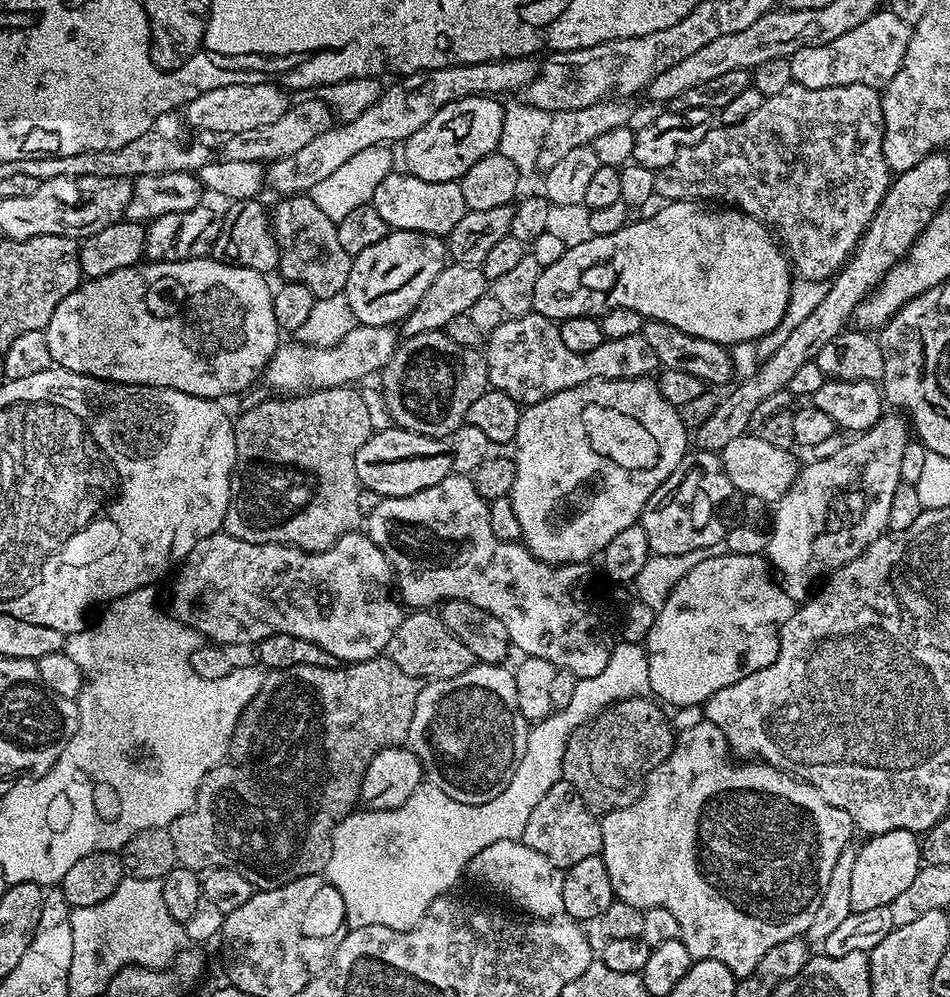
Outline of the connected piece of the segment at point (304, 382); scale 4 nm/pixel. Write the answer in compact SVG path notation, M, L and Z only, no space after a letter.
M357 324L336 345L329 348L310 347L299 342L281 343L264 367L263 383L268 383L276 394L316 392L320 388L342 388L355 385L356 380L375 377L396 353L397 329L392 326Z

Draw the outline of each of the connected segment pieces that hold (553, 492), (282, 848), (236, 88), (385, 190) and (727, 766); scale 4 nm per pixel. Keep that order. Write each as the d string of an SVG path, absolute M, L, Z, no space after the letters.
M648 378L591 380L588 384L574 386L570 390L562 390L558 394L547 396L537 404L527 405L520 413L518 434L514 441L515 448L516 473L510 499L514 506L514 515L518 518L520 540L524 547L530 554L534 554L534 558L547 564L583 564L591 561L591 556L592 559L599 557L606 542L610 542L610 538L615 538L620 531L626 530L626 526L639 521L650 494L654 494L654 490L658 490L658 486L662 486L662 482L666 482L666 478L670 478L670 474L674 474L678 462L682 462L684 455L690 451L690 432L680 421L679 411L673 408L670 402L666 402L666 398L662 398L659 383Z
M381 654L375 660L348 662L343 666L323 668L322 666L290 666L269 671L262 682L262 690L254 694L254 698L242 710L232 732L232 742L228 745L228 755L220 764L216 764L202 778L200 789L196 792L196 801L192 809L178 818L174 818L167 830L174 841L176 863L181 868L189 868L201 874L209 868L233 868L251 882L253 889L281 888L286 882L297 880L303 876L318 876L327 869L332 849L332 835L336 823L352 815L360 798L362 778L366 774L366 766L370 766L370 758L383 748L394 748L403 745L408 739L410 722L414 718L414 706L422 687L421 681L410 674L402 674L398 666Z
M275 82L218 86L198 94L198 98L184 105L182 115L186 123L204 132L221 132L221 137L227 138L242 130L258 130L258 126L270 126L270 122L278 122L278 118L282 118L290 106L290 100L284 95L285 89Z
M392 171L378 190L374 190L374 198L371 204L382 218L386 218L389 229L402 232L425 232L431 236L447 237L458 222L469 211L466 206L466 198L462 198L462 186L457 181L450 182L426 182L417 176L410 176L403 172Z
M703 718L697 719L697 724L692 724L683 733L682 731L676 737L676 745L672 748L670 758L666 758L666 762L662 762L644 781L644 792L630 806L622 806L613 812L607 812L600 817L600 829L602 830L602 850L600 855L604 857L604 865L606 866L606 874L610 874L610 886L615 899L622 902L630 902L630 906L638 906L639 908L665 908L670 910L670 914L674 914L674 918L678 918L678 926L680 927L680 938L692 955L693 961L697 960L713 960L714 962L722 962L722 966L726 966L731 970L737 978L749 976L754 970L754 966L758 966L758 962L762 962L762 954L766 954L766 950L771 950L773 946L778 946L778 942L786 942L795 936L803 937L807 933L810 922L814 922L814 913L818 911L818 906L822 906L822 894L826 894L826 886L830 882L830 874L834 871L834 862L838 862L838 854L842 854L842 850L853 839L854 825L850 814L846 814L846 810L838 810L838 806L830 806L830 802L826 802L826 798L822 798L822 794L814 786L803 783L796 779L795 776L789 776L787 772L783 772L780 768L775 768L772 764L763 762L737 762L730 755L730 749L726 738L722 734L722 730L718 730L718 726L714 726Z

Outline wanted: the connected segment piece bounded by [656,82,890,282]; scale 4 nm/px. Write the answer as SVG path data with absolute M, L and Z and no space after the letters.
M791 82L780 94L774 94L773 97L766 98L762 106L758 106L755 114L750 114L746 122L737 124L720 124L714 126L702 138L702 142L694 142L694 146L686 146L670 162L670 166L659 169L656 172L656 196L664 202L674 200L694 200L697 202L723 202L747 216L753 216L768 225L769 229L778 237L783 251L788 257L788 263L791 271L801 280L829 281L835 277L836 273L847 263L848 257L856 250L856 245L864 237L864 231L870 226L882 198L888 192L890 183L890 169L884 151L882 142L884 141L884 119L882 118L881 93L870 86L861 84L851 84L850 86L826 86L822 90L807 88L801 84Z

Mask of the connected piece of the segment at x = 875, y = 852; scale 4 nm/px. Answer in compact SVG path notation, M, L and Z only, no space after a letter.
M890 830L877 836L868 836L865 841L864 845L862 843L859 845L854 862L854 874L850 881L850 906L853 912L888 907L894 902L894 898L898 898L898 894L902 894L902 890L906 890L906 886L910 886L910 882L914 882L922 867L920 840L915 832Z

